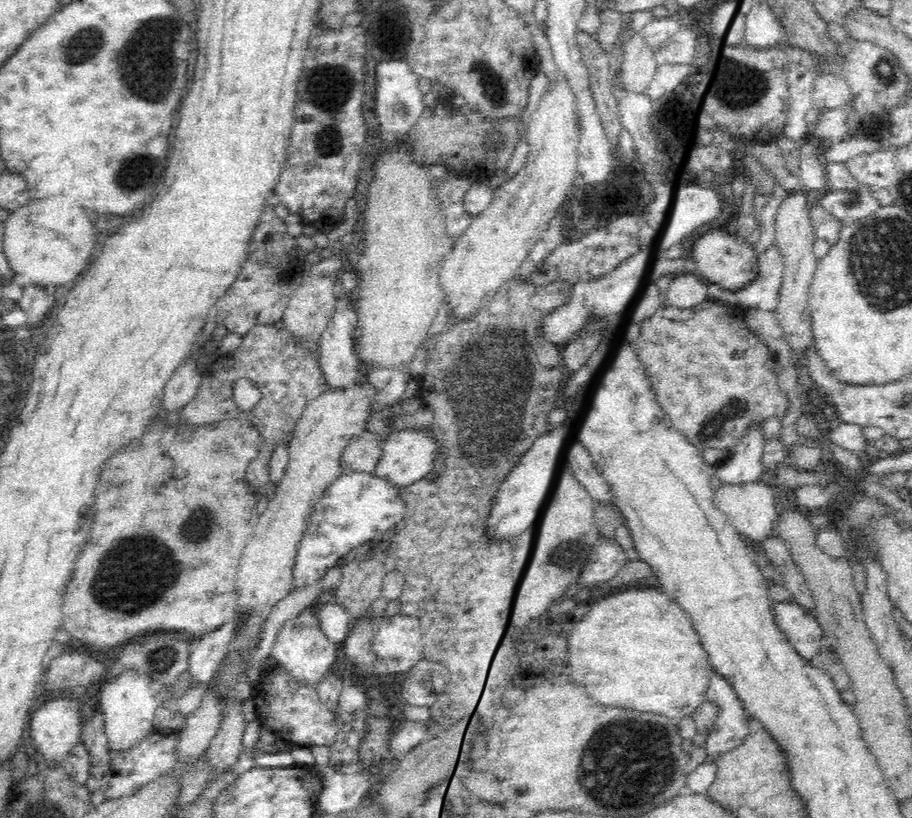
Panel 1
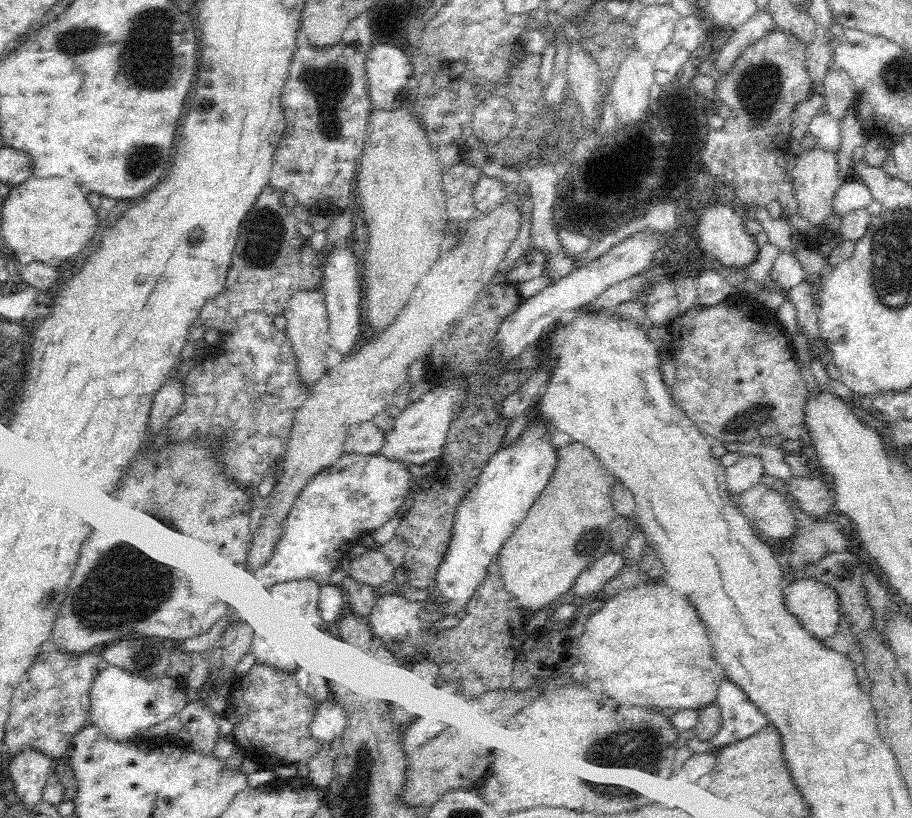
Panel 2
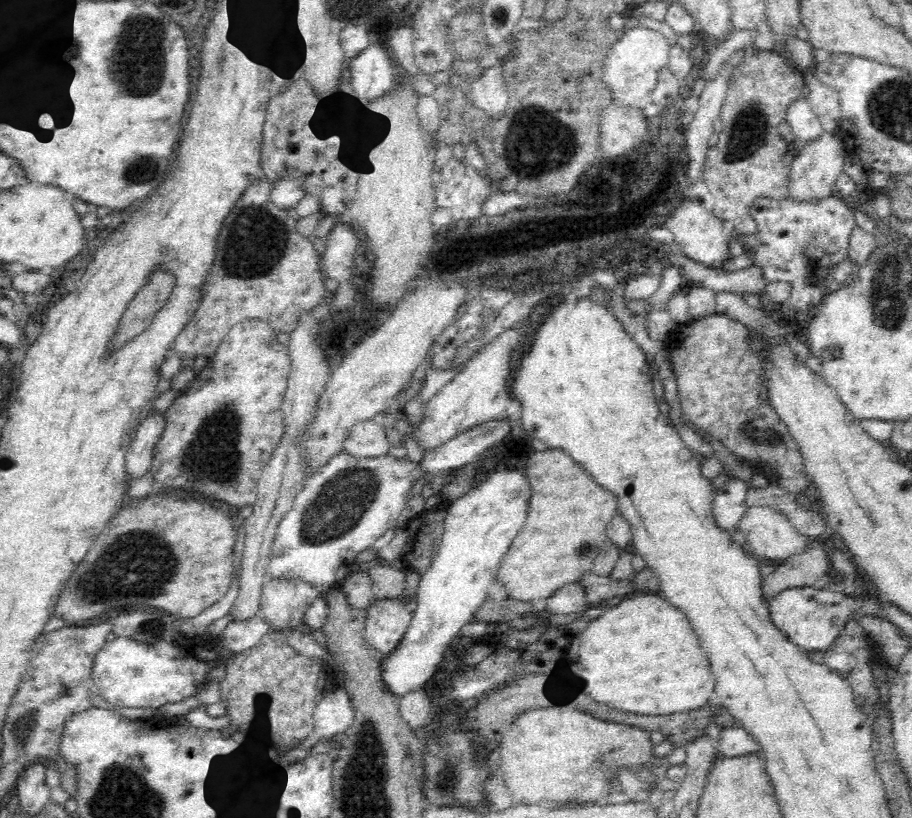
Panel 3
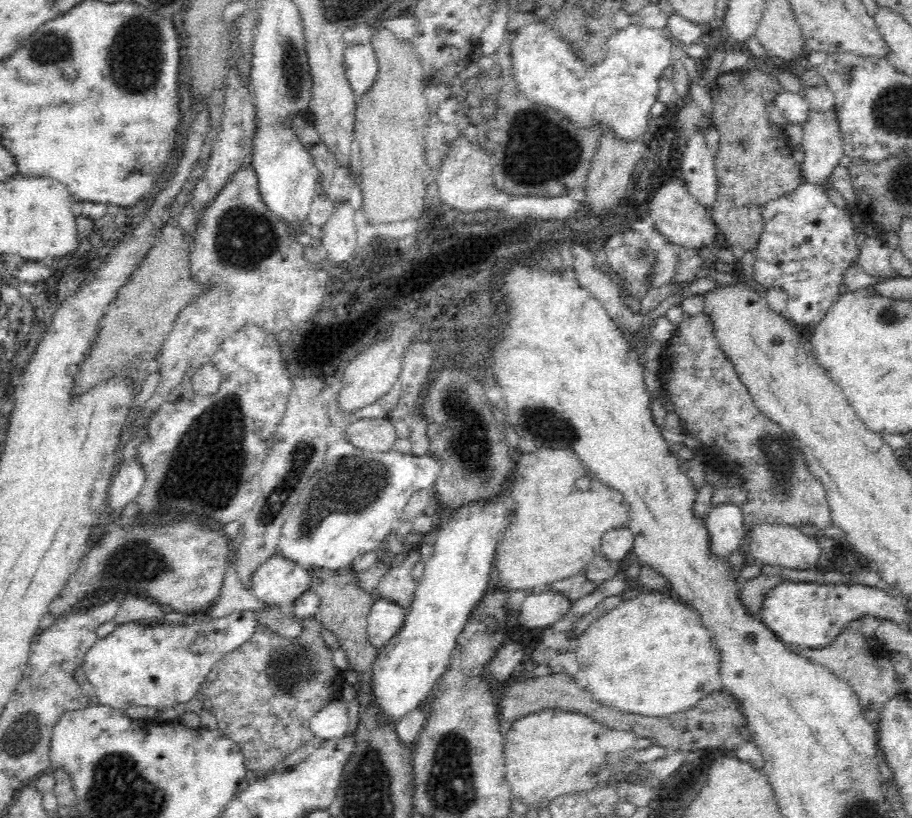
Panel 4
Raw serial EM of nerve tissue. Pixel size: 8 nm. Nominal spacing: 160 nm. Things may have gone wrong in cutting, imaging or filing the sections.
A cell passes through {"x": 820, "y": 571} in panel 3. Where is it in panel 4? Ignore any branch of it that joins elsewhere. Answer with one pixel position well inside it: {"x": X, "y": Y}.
{"x": 754, "y": 592}

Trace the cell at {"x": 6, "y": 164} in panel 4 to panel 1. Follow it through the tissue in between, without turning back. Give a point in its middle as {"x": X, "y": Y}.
{"x": 10, "y": 192}

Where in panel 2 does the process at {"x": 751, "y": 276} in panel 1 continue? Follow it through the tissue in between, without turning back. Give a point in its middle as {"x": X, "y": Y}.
{"x": 721, "y": 234}

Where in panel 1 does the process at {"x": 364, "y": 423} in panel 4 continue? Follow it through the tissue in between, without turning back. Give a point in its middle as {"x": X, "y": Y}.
{"x": 362, "y": 454}

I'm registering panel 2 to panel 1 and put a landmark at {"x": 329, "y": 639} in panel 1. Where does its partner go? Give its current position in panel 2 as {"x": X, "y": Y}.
{"x": 329, "y": 622}

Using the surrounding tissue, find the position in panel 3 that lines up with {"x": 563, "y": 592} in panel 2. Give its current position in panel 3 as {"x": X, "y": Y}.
{"x": 559, "y": 601}

